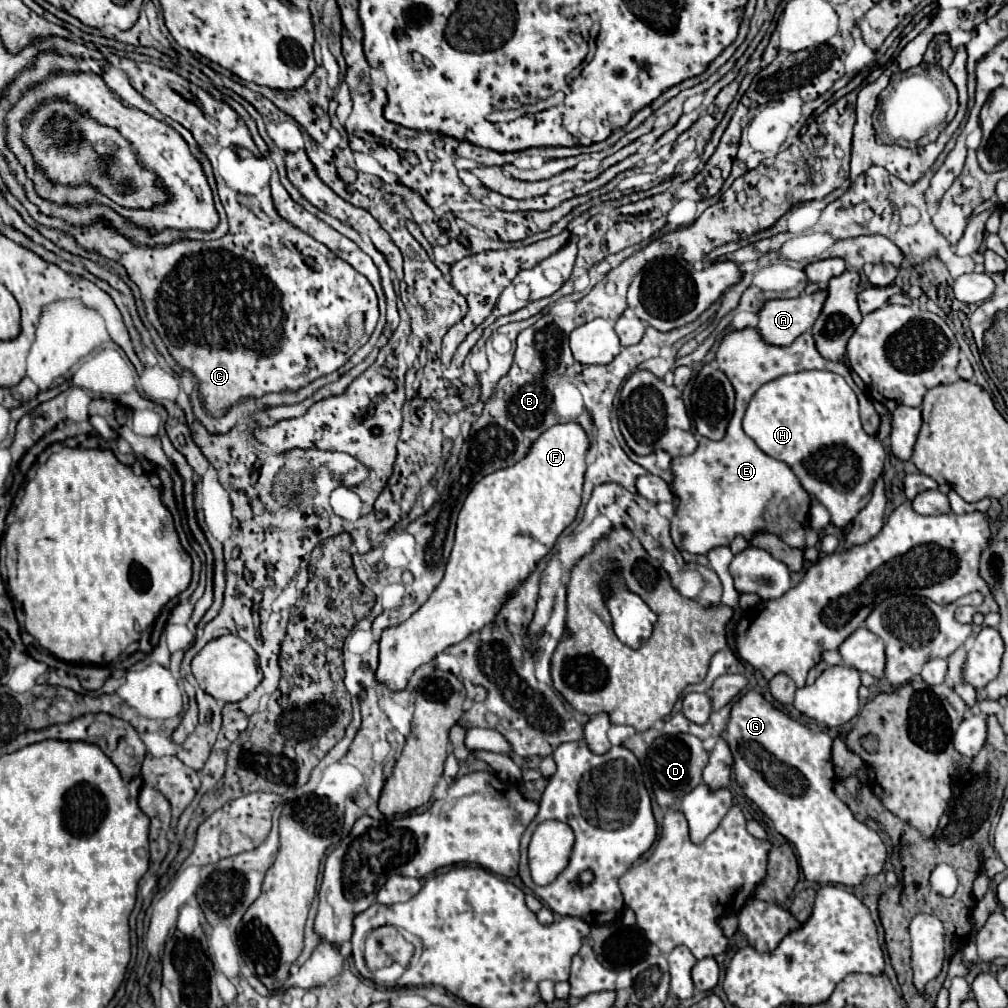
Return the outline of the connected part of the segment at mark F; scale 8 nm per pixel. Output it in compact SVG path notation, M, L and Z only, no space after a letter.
M569 421L553 425L537 437L537 441L531 445L521 461L517 461L513 467L495 471L473 485L457 519L455 545L445 569L445 577L435 587L431 597L407 621L387 627L381 633L379 665L375 669L375 677L379 683L383 683L389 691L403 691L415 669L431 663L443 649L463 641L475 631L481 631L493 621L505 597L527 579L535 563L551 551L561 531L575 519L577 507L581 505L587 449L589 437L579 423Z

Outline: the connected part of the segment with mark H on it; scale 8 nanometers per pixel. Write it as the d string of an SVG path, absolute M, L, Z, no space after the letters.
M799 371L765 383L745 411L743 431L769 457L791 467L801 487L827 507L839 529L867 505L887 457L883 449L881 461L881 441L861 427L853 389L831 371Z

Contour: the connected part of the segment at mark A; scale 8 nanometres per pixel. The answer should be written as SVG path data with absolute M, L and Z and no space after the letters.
M819 289L813 295L799 295L795 299L771 299L759 311L757 329L771 345L791 345L801 333L815 325L825 301L827 289Z

